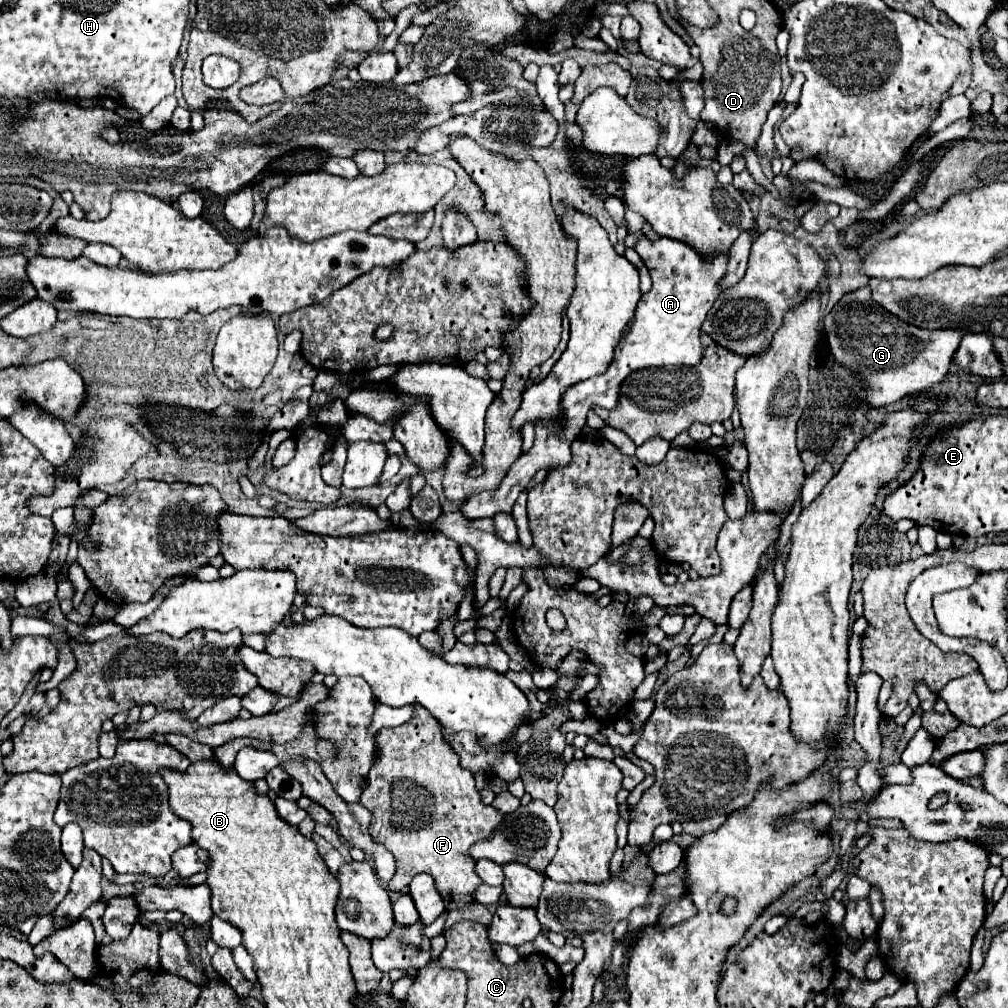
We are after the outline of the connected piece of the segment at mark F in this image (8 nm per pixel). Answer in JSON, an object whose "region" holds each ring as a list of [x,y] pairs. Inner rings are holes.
{"region":[[[418,705],[418,713],[414,713],[406,725],[382,729],[382,733],[376,737],[376,749],[378,757],[368,773],[368,787],[362,793],[360,803],[372,811],[372,839],[384,845],[396,857],[396,873],[388,887],[396,893],[408,893],[410,881],[420,873],[428,873],[434,879],[446,909],[464,909],[466,905],[474,903],[474,891],[478,885],[482,885],[482,879],[474,871],[476,861],[468,851],[476,841],[488,839],[498,829],[504,815],[480,801],[474,775],[460,767],[458,755],[446,745],[446,741],[442,741],[440,723],[424,707]]]}

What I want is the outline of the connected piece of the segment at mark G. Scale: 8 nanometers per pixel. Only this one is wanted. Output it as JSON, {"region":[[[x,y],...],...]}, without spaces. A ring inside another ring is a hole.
{"region":[[[860,287],[856,291],[846,293],[834,305],[834,309],[824,317],[824,333],[826,333],[828,345],[830,345],[830,351],[834,353],[834,357],[840,363],[848,365],[868,385],[866,403],[870,403],[872,407],[884,407],[884,405],[896,403],[898,399],[902,399],[910,393],[918,393],[918,391],[930,389],[936,383],[940,383],[950,367],[952,355],[958,349],[962,335],[964,335],[964,333],[954,333],[954,329],[928,331],[928,329],[912,327],[910,323],[904,323],[902,319],[898,319],[892,313],[888,313],[886,309],[882,309],[882,305],[878,305],[872,299],[872,293],[868,287]]]}

